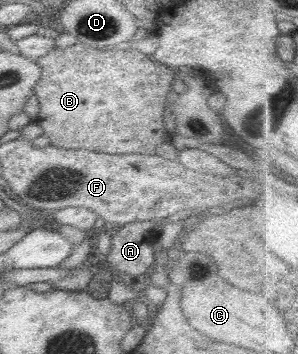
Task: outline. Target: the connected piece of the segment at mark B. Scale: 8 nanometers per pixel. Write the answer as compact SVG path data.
M79 42L65 49L55 46L49 53L37 57L35 62L39 64L41 70L33 88L33 94L39 105L36 124L41 127L42 136L48 145L61 149L89 149L97 153L153 155L153 149L161 143L161 135L166 132L163 126L166 99L175 93L173 89L175 76L171 74L169 67L135 50L101 50Z

